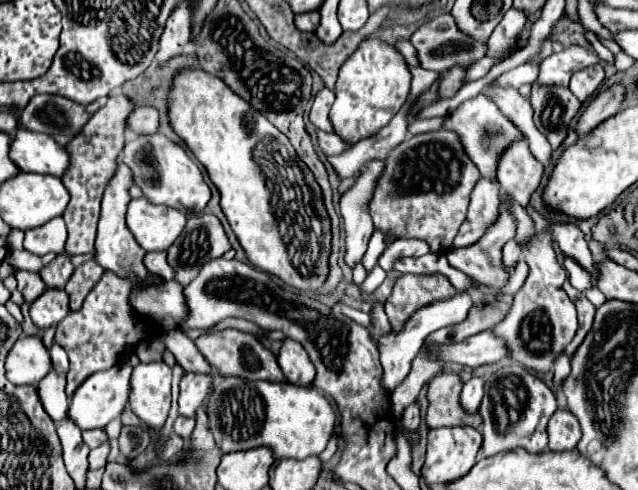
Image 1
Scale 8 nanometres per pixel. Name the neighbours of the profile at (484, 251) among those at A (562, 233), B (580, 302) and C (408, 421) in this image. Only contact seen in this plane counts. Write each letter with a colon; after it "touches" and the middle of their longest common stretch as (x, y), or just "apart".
A: apart
B: apart
C: apart

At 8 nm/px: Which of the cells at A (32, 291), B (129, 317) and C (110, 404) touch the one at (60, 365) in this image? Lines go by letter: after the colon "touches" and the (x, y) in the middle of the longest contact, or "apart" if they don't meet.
A: apart
B: touches (67, 368)
C: touches (68, 407)

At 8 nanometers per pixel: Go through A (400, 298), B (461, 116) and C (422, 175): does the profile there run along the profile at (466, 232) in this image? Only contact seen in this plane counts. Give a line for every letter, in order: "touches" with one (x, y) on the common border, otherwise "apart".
A: apart
B: touches (489, 178)
C: touches (466, 212)

